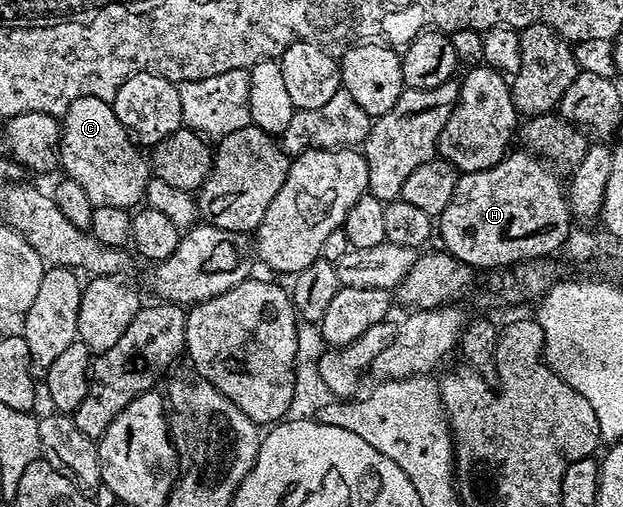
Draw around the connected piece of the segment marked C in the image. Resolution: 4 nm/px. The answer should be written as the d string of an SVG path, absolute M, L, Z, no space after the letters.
M82 96L68 106L68 111L62 116L60 131L60 165L59 169L67 177L82 184L86 196L90 196L93 206L113 206L114 208L136 208L141 205L144 189L150 177L150 162L142 155L141 147L137 145L128 133L118 116L114 116L112 103L98 100L98 96Z

